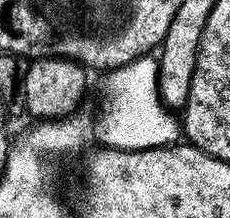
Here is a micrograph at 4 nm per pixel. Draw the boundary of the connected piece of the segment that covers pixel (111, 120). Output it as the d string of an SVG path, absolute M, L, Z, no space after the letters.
M143 56L105 75L106 107L98 118L98 138L103 147L112 150L155 150L157 146L179 141L179 119L163 105L158 95L158 64L157 57Z

